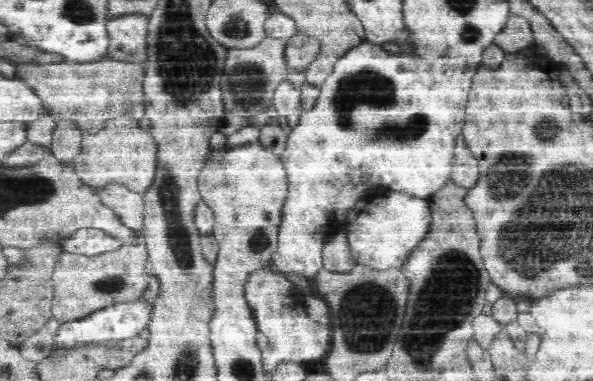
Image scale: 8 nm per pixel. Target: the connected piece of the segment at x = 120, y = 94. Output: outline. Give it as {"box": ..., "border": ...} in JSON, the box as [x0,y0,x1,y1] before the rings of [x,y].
{"box":[16,57,148,134],"border":[[[106,57],[102,61],[84,65],[56,63],[50,67],[18,67],[16,77],[24,79],[41,97],[43,106],[50,107],[59,120],[76,121],[88,134],[100,132],[106,121],[122,113],[129,113],[134,119],[141,120],[148,109],[148,98],[144,93],[146,64]]]}

